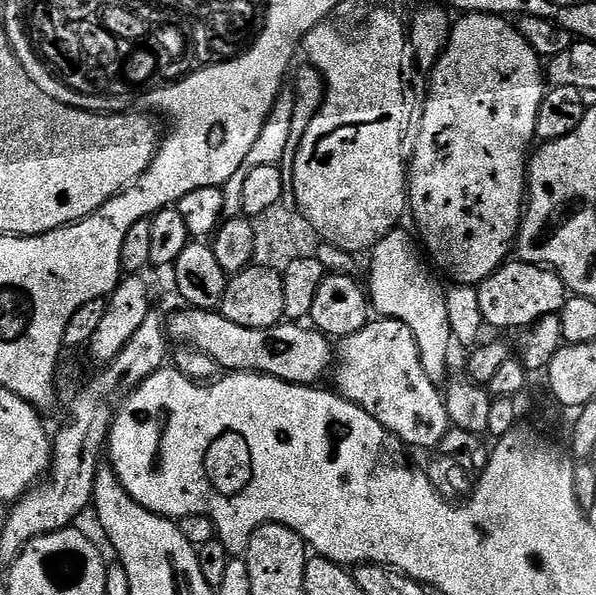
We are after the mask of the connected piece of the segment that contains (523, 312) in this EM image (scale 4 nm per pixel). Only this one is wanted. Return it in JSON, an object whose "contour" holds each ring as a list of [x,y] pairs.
{"contour":[[[508,261],[478,284],[480,317],[491,327],[520,327],[526,329],[539,319],[558,315],[569,297],[566,285],[557,272],[537,263]]]}

